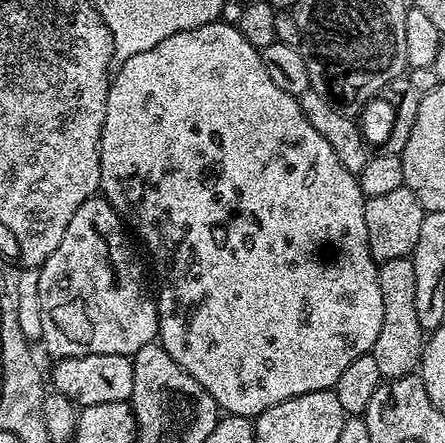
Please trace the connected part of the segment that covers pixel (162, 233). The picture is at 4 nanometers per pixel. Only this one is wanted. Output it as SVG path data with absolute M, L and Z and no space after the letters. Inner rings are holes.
M213 22L194 30L182 30L178 34L170 34L170 38L162 38L162 42L158 42L158 46L154 46L150 50L142 50L138 54L134 54L134 58L126 58L119 67L115 69L108 85L106 122L102 122L100 192L104 199L110 202L112 209L120 215L120 219L124 221L125 225L133 233L136 231L140 235L141 242L148 247L148 252L152 255L153 262L156 263L156 276L160 279L160 293L157 291L154 296L160 323L159 344L170 354L170 358L174 358L174 362L178 362L178 366L182 366L182 370L186 370L186 374L190 374L190 378L194 378L194 382L198 382L198 386L202 386L216 399L217 409L223 410L229 416L255 418L266 410L270 410L270 406L278 406L278 402L286 402L290 398L298 398L302 394L335 389L338 378L342 378L342 370L346 370L346 366L350 366L350 362L354 362L354 358L369 355L374 342L378 342L378 330L382 330L382 290L378 286L378 264L370 254L370 246L366 238L366 214L364 213L366 197L360 188L357 173L346 170L346 166L342 166L342 162L338 162L338 154L334 154L334 150L330 150L326 138L322 138L322 134L318 134L318 130L314 130L314 126L310 126L310 122L306 122L306 114L302 114L299 99L286 94L286 90L280 89L271 80L266 66L262 66L260 49L250 46L250 42L246 42L246 38L242 38L240 29L235 24Z

